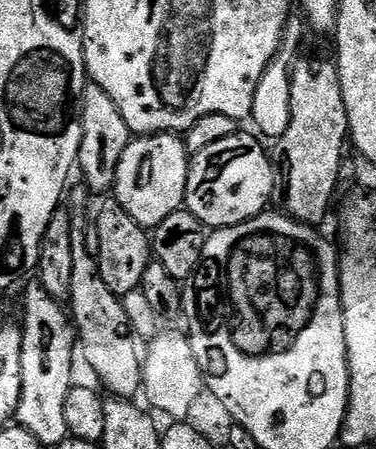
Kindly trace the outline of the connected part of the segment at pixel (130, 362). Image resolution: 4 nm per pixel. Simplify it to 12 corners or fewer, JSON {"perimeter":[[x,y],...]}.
{"perimeter":[[73,225],[70,318],[109,395],[142,390],[121,299]]}

